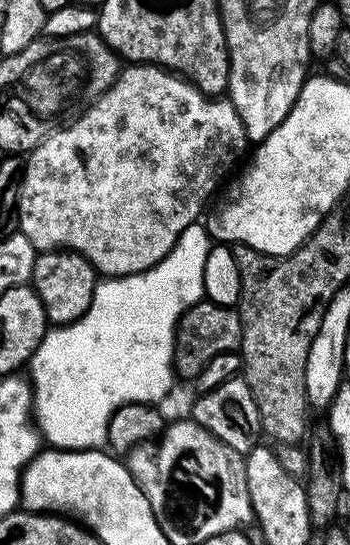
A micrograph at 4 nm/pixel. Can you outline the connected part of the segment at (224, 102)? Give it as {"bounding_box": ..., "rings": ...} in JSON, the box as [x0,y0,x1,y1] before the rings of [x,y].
{"bounding_box":[16,63,248,278],"rings":[[[130,63],[119,72],[114,86],[101,93],[91,105],[87,105],[81,114],[75,116],[69,123],[49,133],[41,143],[34,148],[33,153],[25,158],[22,171],[22,186],[18,189],[18,204],[16,206],[16,229],[24,234],[35,247],[35,250],[72,249],[75,253],[84,255],[92,263],[94,272],[103,278],[127,277],[133,273],[148,271],[176,243],[176,239],[189,226],[195,224],[203,216],[202,208],[206,200],[218,189],[218,181],[227,180],[226,172],[234,165],[234,160],[245,154],[248,149],[246,128],[240,123],[240,115],[236,115],[236,107],[225,96],[208,97],[190,84],[185,77],[162,69],[159,65],[140,65]]]}

